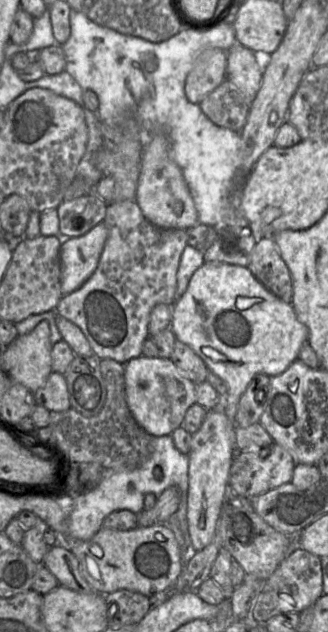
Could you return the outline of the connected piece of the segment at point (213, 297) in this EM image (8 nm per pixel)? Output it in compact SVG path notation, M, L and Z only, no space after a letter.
M218 261L204 262L193 273L185 293L172 306L170 327L177 340L191 347L207 368L226 382L228 394L221 396L220 404L232 422L239 400L251 380L258 374L269 377L282 374L298 359L300 349L308 339L308 329L298 320L291 303L271 293L247 266Z

